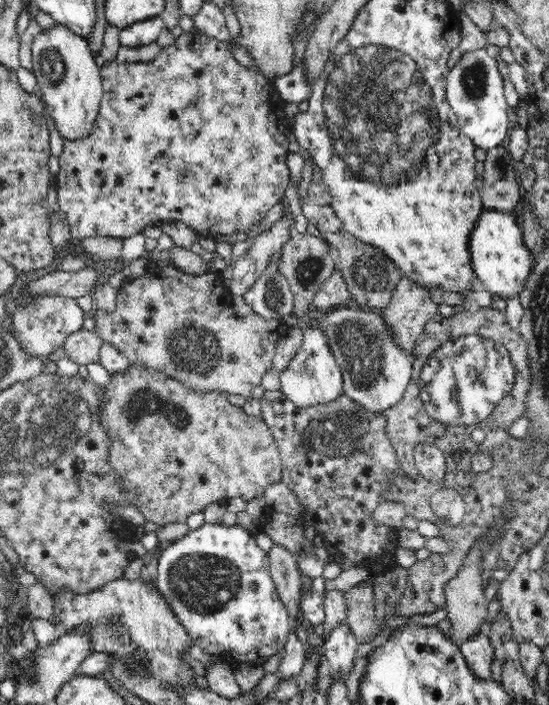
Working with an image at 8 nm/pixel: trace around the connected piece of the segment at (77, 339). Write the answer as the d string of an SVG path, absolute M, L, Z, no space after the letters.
M80 330L70 334L64 340L64 352L67 358L80 364L90 364L90 362L99 362L98 356L103 346L102 339L96 333L88 330Z

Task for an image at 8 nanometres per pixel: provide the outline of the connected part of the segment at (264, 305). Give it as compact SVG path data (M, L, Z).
M274 254L262 276L242 294L245 303L252 307L254 313L268 320L282 320L292 312L294 306L288 279L279 272L280 262L281 254Z

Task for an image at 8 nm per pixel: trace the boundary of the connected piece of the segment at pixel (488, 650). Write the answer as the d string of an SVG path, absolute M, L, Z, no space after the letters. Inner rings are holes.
M483 630L465 639L460 650L468 662L473 674L480 679L491 679L492 660L495 659L494 647L488 637L488 630Z

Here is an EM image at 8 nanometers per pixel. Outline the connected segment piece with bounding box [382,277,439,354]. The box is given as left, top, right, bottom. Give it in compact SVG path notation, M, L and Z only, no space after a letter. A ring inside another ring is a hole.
M402 277L396 288L391 292L390 302L384 307L383 319L388 323L388 330L392 333L396 345L412 354L418 338L422 335L427 322L438 312L438 304L432 302L432 292L415 284L408 278Z

